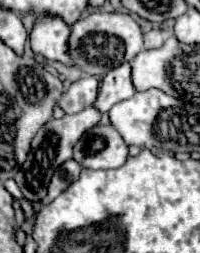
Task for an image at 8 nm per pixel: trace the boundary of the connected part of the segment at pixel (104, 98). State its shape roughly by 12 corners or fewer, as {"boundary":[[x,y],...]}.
{"boundary":[[131,64],[109,70],[95,106],[105,114],[131,98]]}

